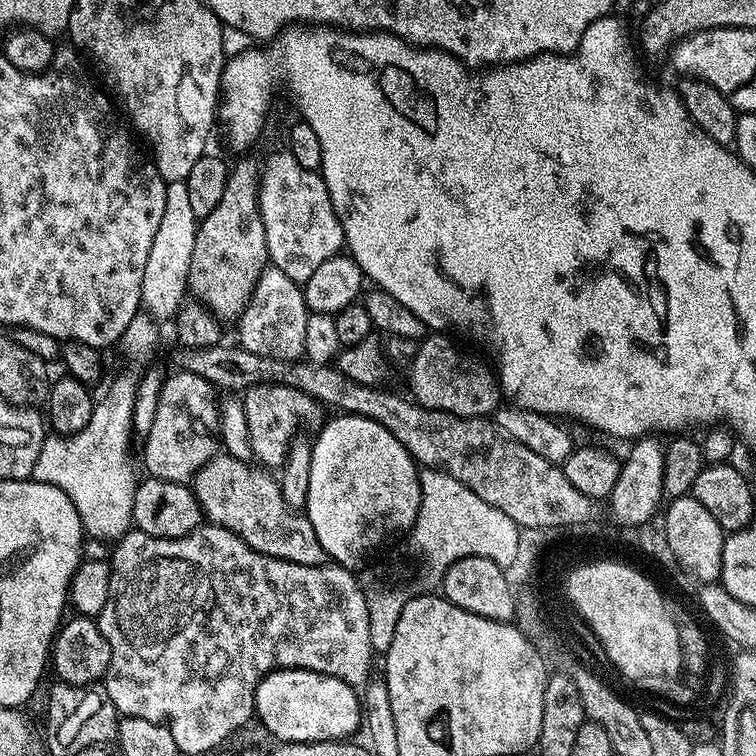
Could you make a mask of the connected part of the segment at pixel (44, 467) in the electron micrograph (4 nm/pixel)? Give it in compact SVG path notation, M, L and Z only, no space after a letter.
M134 375L120 376L112 389L92 406L90 422L73 436L49 435L38 454L38 482L60 480L62 491L74 502L85 533L96 540L115 542L129 531L138 475L132 469L132 419L138 380Z

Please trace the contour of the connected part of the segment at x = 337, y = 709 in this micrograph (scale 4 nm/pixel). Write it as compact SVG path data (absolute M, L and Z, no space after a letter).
M281 668L278 672L269 672L263 676L256 687L255 719L264 723L264 728L277 741L286 744L313 744L323 740L347 741L362 724L362 703L357 689L342 682L342 678L327 676L321 672L311 672L301 668Z

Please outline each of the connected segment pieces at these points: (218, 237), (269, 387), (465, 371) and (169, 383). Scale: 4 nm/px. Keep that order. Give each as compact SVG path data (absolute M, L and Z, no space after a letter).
M240 158L237 164L231 165L226 182L226 190L217 208L204 220L199 221L197 241L194 242L193 258L190 261L188 289L195 299L208 308L218 310L221 321L235 321L242 310L250 302L254 286L260 280L260 274L269 267L268 247L266 246L266 230L260 217L260 169L259 163Z
M258 384L243 393L242 401L249 426L252 455L269 470L279 469L284 463L292 439L301 431L300 424L308 424L311 420L318 419L320 412L322 413L321 405L312 397L285 384Z
M428 334L419 341L416 357L412 360L412 369L408 372L408 388L411 399L417 404L430 410L442 410L455 416L479 416L488 418L501 407L502 393L500 391L499 379L491 367L487 368L480 360L475 360L472 356L467 356L464 352L459 352L444 334Z
M173 371L165 379L162 386L162 394L158 394L158 411L154 414L154 426L150 426L150 434L143 437L144 444L144 468L148 476L159 480L169 480L179 484L188 484L195 477L206 462L210 462L218 454L219 403L217 389L212 383L198 374Z

